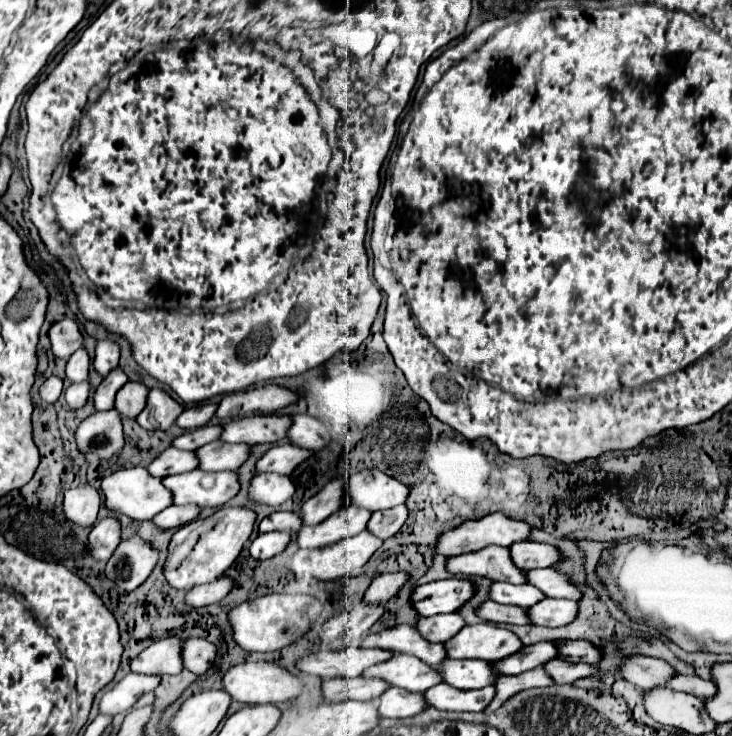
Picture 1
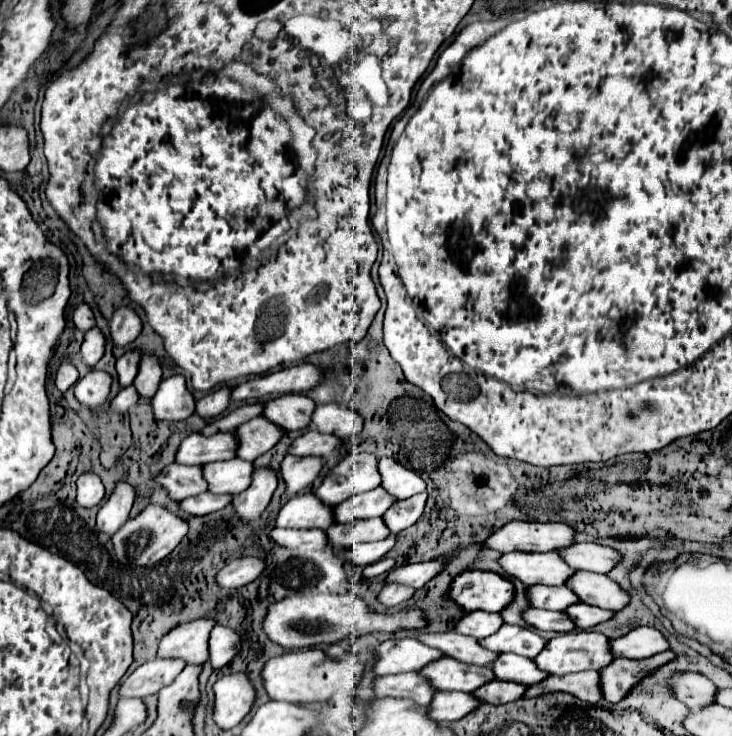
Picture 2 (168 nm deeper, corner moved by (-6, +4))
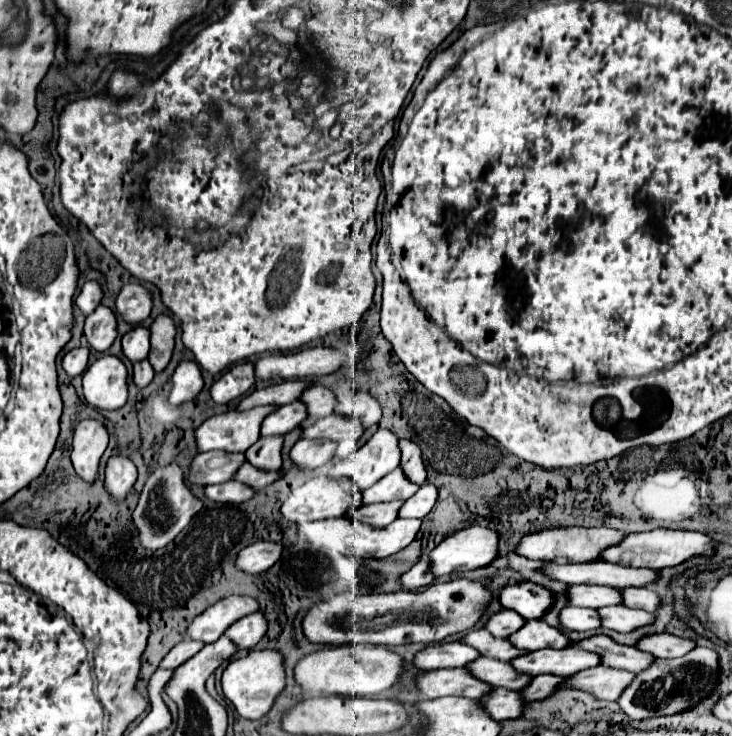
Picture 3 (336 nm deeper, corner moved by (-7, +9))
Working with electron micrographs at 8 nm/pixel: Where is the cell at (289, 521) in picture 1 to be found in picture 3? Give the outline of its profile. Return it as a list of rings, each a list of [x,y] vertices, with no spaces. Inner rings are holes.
[[[316,477],[316,481],[308,481],[290,493],[290,497],[282,505],[282,515],[292,523],[318,521],[330,517],[344,517],[348,509],[356,509],[360,505],[362,505],[362,491],[354,481],[332,481],[330,477]]]

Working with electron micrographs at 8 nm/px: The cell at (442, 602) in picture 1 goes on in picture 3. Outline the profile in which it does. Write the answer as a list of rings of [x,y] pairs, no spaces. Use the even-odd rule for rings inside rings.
[[[524,581],[520,585],[508,585],[502,589],[500,597],[506,609],[520,613],[524,619],[542,619],[554,605],[554,595],[536,583]]]

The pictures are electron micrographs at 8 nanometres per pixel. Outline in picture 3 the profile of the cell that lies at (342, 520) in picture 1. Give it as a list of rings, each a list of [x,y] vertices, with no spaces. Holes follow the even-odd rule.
[[[398,467],[392,473],[388,473],[386,477],[382,477],[376,485],[362,491],[364,493],[364,505],[394,501],[394,499],[408,499],[418,489],[420,489],[420,485],[408,481],[408,477],[404,477],[404,471]]]

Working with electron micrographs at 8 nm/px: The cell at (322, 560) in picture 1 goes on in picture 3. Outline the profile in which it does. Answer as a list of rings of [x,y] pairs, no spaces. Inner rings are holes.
[[[388,501],[388,503],[372,503],[372,505],[362,505],[354,509],[350,515],[366,521],[372,527],[386,527],[398,517],[398,509],[404,501]]]

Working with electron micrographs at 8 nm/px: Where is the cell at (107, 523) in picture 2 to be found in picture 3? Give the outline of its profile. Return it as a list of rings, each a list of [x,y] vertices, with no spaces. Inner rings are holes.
[[[126,451],[112,455],[106,463],[106,489],[114,499],[124,499],[126,493],[130,493],[134,481],[136,481],[136,465],[130,461]]]

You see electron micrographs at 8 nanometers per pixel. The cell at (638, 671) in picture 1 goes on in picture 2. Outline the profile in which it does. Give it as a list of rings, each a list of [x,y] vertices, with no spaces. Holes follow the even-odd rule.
[[[675,672],[671,676],[671,692],[687,708],[701,708],[715,702],[715,684],[697,672]]]

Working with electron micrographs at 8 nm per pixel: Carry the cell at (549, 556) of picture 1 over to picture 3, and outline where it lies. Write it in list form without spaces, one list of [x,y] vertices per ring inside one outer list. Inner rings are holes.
[[[654,529],[648,533],[632,533],[620,545],[608,547],[602,555],[604,555],[604,561],[626,565],[626,567],[664,569],[664,567],[676,567],[694,557],[712,559],[714,553],[716,553],[716,543],[704,533],[686,531],[686,529]]]

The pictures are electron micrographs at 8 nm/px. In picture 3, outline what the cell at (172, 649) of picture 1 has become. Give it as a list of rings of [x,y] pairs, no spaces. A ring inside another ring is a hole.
[[[224,597],[216,605],[208,607],[192,625],[188,627],[188,635],[192,639],[200,639],[204,643],[214,643],[218,637],[238,619],[258,611],[258,601],[254,597]]]

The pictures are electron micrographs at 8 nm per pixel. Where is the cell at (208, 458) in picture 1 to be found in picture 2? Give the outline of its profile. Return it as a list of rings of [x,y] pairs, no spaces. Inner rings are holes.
[[[253,418],[235,428],[233,434],[237,438],[237,458],[253,462],[255,458],[271,450],[279,442],[283,432],[265,418]]]

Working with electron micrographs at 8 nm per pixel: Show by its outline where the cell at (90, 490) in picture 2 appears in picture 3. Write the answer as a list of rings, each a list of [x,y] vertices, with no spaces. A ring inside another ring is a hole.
[[[82,419],[74,427],[72,463],[76,473],[92,483],[98,475],[98,463],[108,447],[108,431],[98,419]]]

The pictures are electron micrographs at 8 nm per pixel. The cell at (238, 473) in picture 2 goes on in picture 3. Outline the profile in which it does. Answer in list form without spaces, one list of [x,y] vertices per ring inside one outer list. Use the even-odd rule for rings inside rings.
[[[244,463],[234,477],[236,477],[236,481],[242,481],[242,483],[254,487],[254,489],[264,489],[264,487],[272,485],[274,481],[282,479],[284,471],[278,469],[278,473],[264,473],[264,469],[256,469],[254,465]]]

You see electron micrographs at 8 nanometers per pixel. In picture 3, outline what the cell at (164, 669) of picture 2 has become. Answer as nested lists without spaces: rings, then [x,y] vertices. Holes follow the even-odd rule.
[[[184,639],[182,643],[178,643],[160,663],[162,669],[176,669],[182,663],[186,663],[190,657],[194,657],[200,649],[204,647],[202,641],[192,641],[192,639]]]

